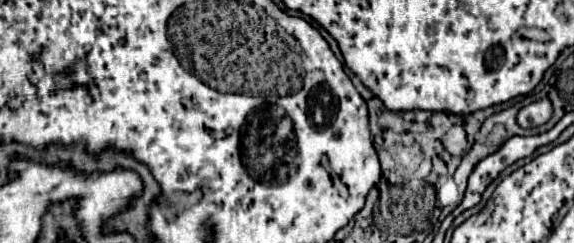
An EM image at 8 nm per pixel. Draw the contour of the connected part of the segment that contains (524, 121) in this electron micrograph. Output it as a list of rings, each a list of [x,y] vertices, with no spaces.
[[[539,99],[539,101],[533,101],[533,103],[529,103],[529,105],[525,105],[525,107],[519,109],[517,123],[521,127],[525,127],[525,129],[527,127],[539,127],[539,125],[543,125],[543,123],[549,121],[551,113],[553,113],[551,101],[549,99]]]

